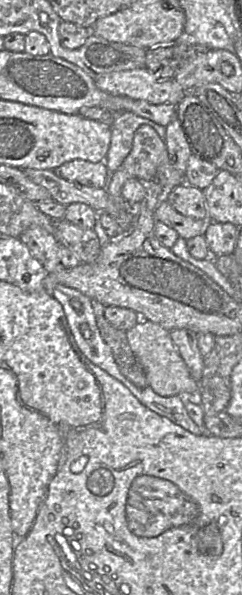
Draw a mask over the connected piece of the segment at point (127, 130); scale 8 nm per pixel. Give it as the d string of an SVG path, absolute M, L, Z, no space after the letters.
M118 112L111 125L111 142L104 163L110 174L116 172L132 149L135 131L141 125L151 126L165 139L166 127L132 112Z

